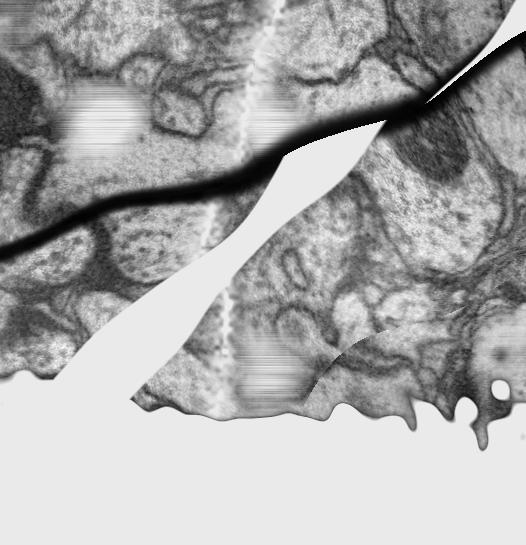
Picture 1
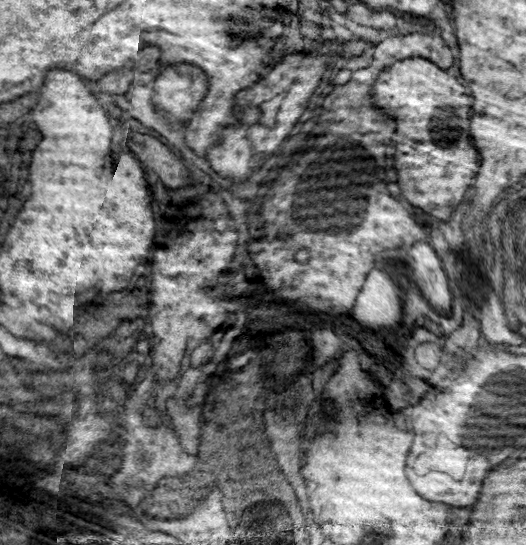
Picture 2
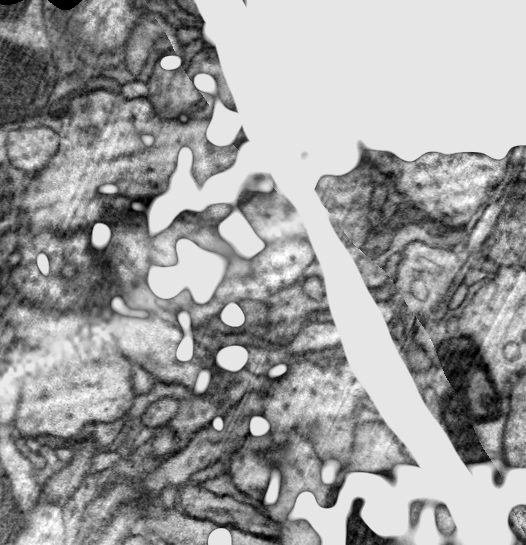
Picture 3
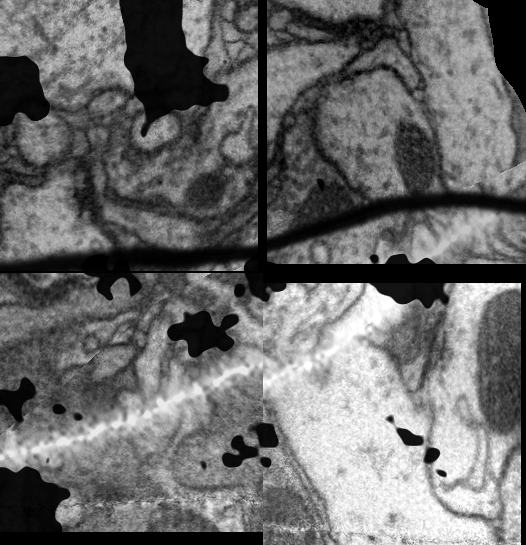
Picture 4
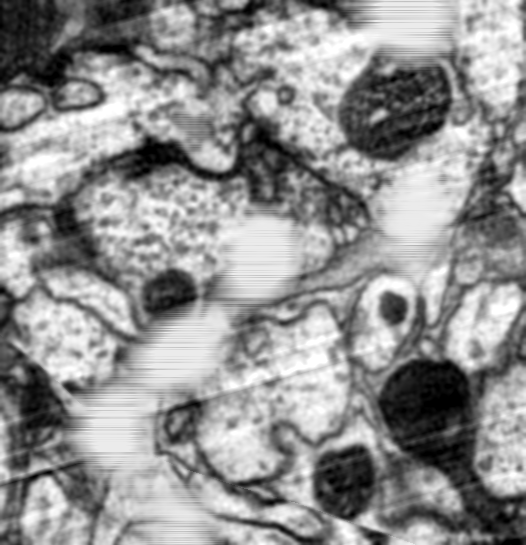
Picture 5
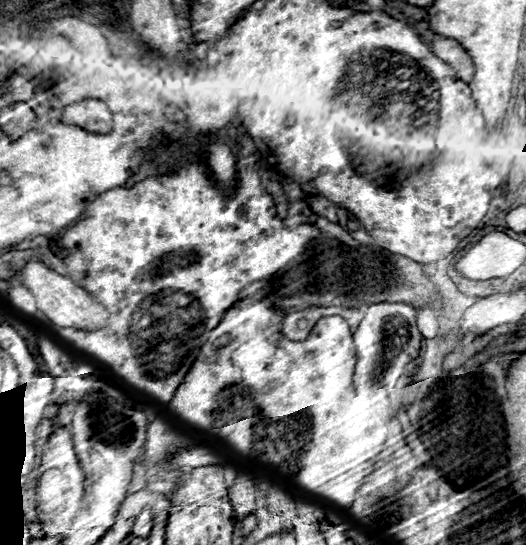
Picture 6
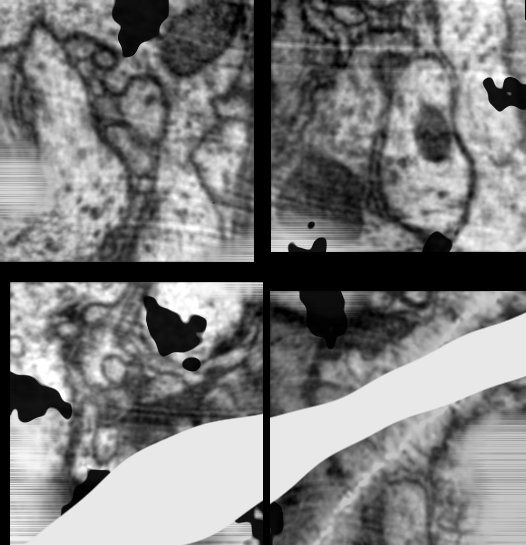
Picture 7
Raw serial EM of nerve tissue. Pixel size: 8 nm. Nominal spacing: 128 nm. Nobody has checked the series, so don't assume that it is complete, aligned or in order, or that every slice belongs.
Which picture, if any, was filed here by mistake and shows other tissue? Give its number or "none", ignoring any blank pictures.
none

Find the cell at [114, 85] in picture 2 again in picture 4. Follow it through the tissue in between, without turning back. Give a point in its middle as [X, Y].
[104, 102]

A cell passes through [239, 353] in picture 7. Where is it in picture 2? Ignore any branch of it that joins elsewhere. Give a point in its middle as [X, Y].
[202, 355]

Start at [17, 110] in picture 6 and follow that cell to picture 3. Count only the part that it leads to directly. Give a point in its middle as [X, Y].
[29, 149]

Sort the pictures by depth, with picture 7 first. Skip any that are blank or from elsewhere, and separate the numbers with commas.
7, 2, 4, 1, 3, 5, 6

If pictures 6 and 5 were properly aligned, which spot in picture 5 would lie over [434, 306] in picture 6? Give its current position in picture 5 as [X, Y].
[433, 288]

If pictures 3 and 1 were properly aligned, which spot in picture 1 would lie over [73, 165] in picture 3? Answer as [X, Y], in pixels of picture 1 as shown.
[56, 172]

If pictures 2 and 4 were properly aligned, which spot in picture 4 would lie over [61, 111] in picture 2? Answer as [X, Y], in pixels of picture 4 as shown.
[41, 153]

